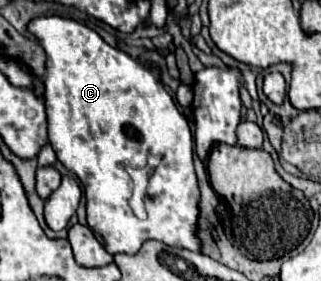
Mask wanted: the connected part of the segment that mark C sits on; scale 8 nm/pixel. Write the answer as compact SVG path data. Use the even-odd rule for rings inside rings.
M37 17L29 23L29 31L39 39L41 47L45 49L47 53L47 73L45 73L45 101L47 101L47 121L49 121L49 141L57 153L57 159L71 171L79 177L83 189L85 189L85 199L87 199L87 223L91 227L91 231L95 233L95 237L103 243L103 247L111 253L111 255L117 255L117 253L127 253L127 255L135 255L139 253L143 241L147 239L157 239L169 247L177 247L177 249L189 249L189 251L201 251L201 239L197 237L197 219L199 219L199 185L197 185L197 177L195 177L195 169L193 169L193 135L191 135L191 129L189 129L189 123L187 119L179 113L179 109L175 107L171 95L165 91L163 83L161 83L161 71L157 65L149 63L149 65L143 65L139 61L135 61L131 55L127 55L125 51L117 49L117 47L111 47L107 45L93 29L73 21L73 19L63 19L63 17ZM150 155L159 155L161 157L161 163L157 167L157 189L165 189L165 199L163 195L157 195L157 203L149 209L149 217L147 221L141 221L133 215L131 207L129 207L129 197L131 197L131 179L127 173L123 173L123 165L129 165L129 167L147 167L148 158Z

